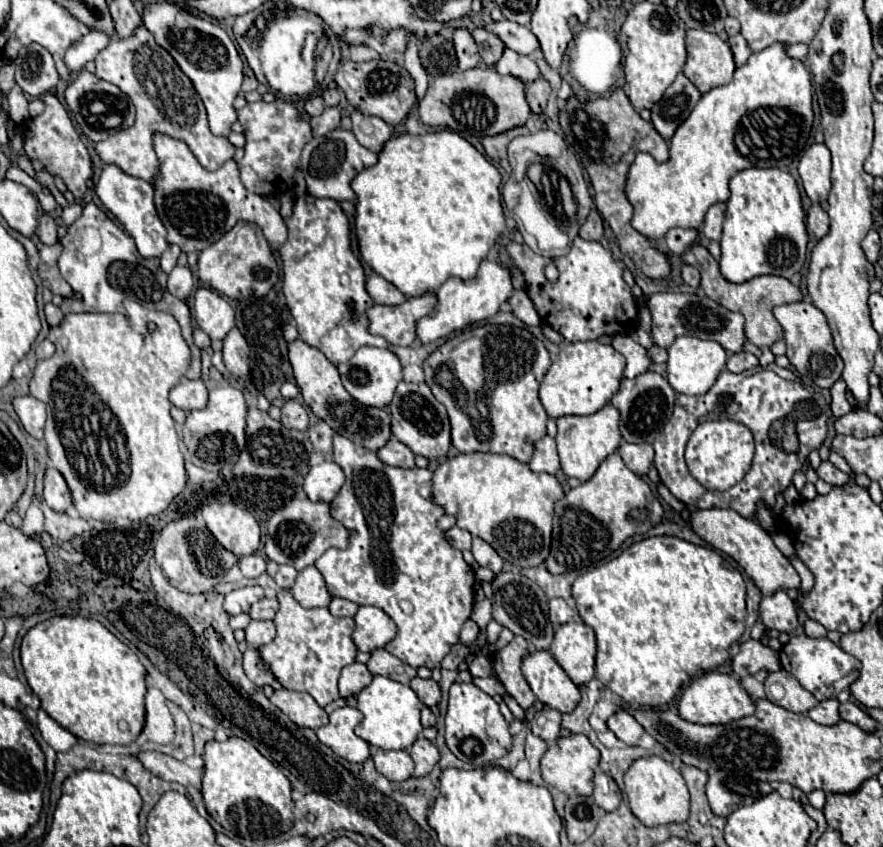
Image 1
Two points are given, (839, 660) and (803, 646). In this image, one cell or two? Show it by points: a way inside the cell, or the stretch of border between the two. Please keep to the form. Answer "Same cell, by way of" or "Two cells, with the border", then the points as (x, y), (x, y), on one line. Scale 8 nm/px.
Same cell, by way of (836, 653), (825, 657), (808, 660)

